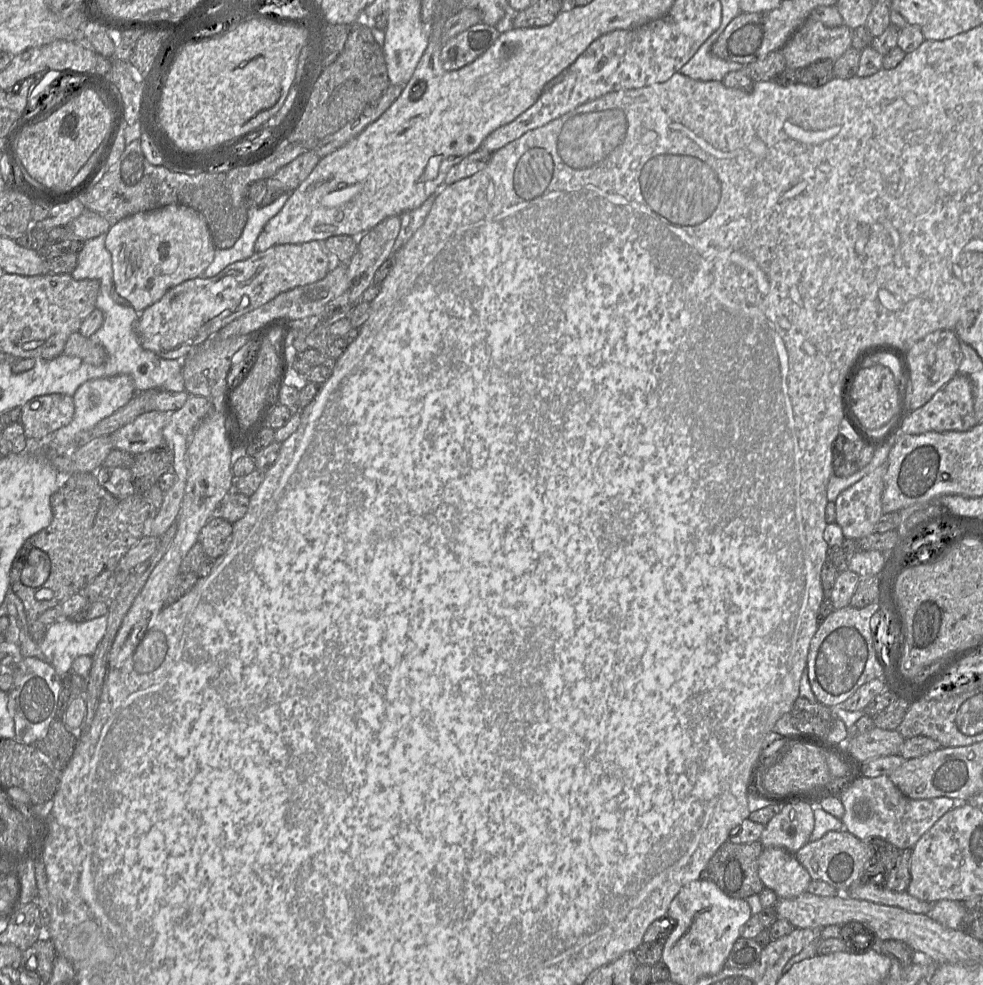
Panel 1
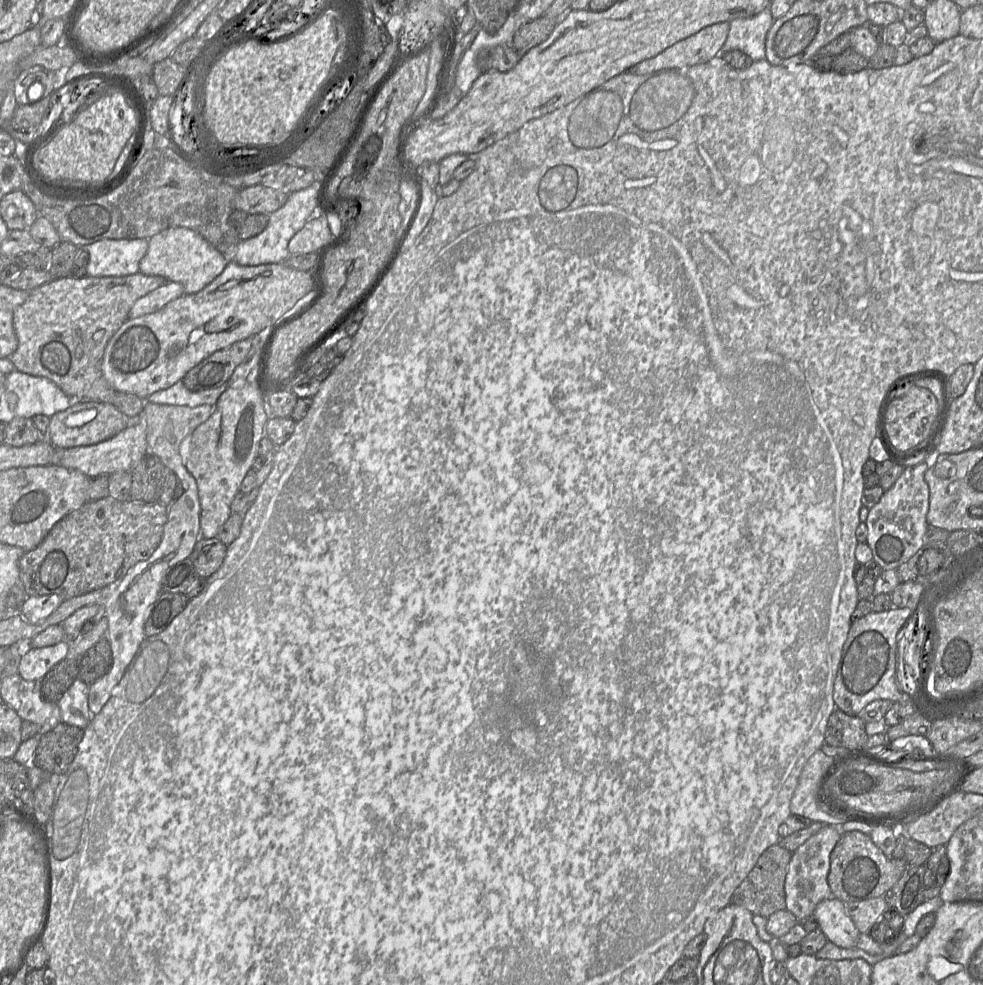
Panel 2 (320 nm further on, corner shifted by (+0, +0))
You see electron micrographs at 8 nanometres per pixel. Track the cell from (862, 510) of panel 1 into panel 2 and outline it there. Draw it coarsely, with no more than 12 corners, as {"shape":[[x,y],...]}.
{"shape":[[926,463],[905,467],[868,511],[875,564],[896,570],[925,545]]}

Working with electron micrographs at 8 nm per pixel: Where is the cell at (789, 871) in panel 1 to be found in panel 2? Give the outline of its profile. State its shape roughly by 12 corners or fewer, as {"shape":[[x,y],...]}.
{"shape":[[833,897],[813,913],[819,930],[841,948],[855,948],[860,931]]}

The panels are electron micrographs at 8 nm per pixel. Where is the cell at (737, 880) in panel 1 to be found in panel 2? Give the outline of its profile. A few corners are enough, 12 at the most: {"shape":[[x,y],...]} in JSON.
{"shape":[[767,848],[731,902],[768,918],[786,909],[792,852]]}

